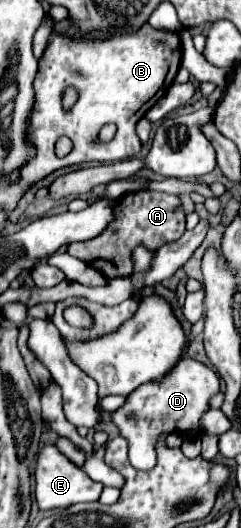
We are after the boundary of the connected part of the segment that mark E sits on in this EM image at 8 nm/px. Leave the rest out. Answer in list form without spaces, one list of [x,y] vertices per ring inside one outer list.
[[[44,446],[40,450],[38,460],[36,460],[36,468],[34,468],[34,480],[36,480],[34,496],[36,496],[40,510],[68,508],[78,502],[94,502],[94,500],[98,500],[98,496],[104,488],[102,484],[90,480],[90,476],[82,468],[78,468],[68,458],[64,458],[64,454],[60,454],[60,450],[56,446]]]

